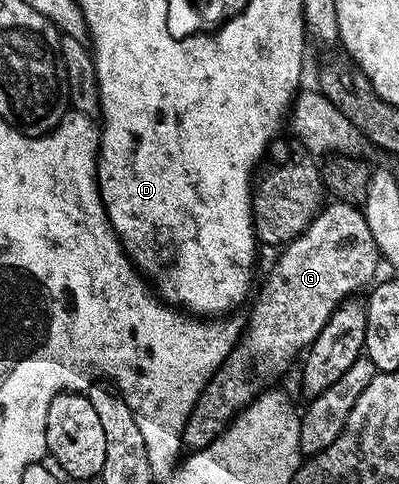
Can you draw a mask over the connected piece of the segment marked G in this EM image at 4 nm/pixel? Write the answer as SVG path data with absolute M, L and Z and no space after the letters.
M325 203L304 233L298 239L283 245L281 252L284 253L277 258L276 265L273 266L272 273L252 308L252 317L248 320L249 328L237 339L223 366L208 379L208 385L201 390L198 402L192 407L182 437L187 447L189 444L189 449L206 448L211 440L225 431L236 419L240 409L265 391L271 385L268 383L275 376L282 375L295 362L296 355L298 360L301 353L312 345L314 338L322 334L322 328L326 326L337 306L343 300L355 297L359 288L367 289L373 283L372 275L375 274L376 267L381 267L382 257L374 242L374 234L370 234L370 226L366 226L363 211L355 204L333 203Z

